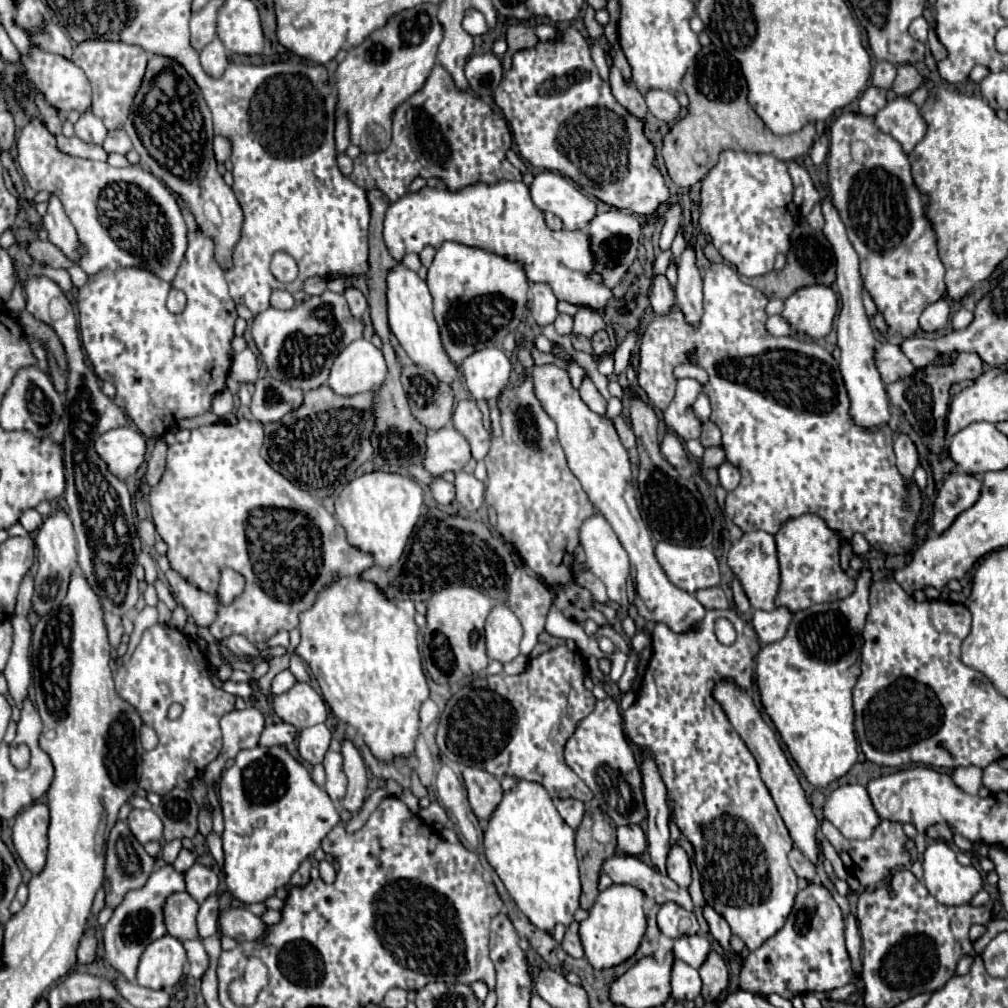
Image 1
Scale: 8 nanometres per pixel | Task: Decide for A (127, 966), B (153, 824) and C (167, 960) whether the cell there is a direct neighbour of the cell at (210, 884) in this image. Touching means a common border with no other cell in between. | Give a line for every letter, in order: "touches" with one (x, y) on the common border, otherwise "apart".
A: touches (184, 882)
B: apart
C: apart

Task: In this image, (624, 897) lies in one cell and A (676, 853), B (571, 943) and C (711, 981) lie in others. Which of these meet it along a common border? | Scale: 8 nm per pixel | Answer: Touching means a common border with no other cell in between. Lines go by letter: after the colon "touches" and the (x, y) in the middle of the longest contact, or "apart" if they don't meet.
A: apart
B: touches (581, 940)
C: apart

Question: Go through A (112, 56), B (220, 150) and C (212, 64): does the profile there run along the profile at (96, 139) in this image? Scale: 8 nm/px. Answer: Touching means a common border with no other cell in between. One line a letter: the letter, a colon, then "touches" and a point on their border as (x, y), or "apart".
A: touches (101, 120)
B: apart
C: apart

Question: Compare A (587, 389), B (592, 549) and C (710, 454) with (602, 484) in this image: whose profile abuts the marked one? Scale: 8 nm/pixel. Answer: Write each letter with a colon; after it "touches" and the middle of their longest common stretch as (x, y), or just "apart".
A: touches (588, 405)
B: touches (617, 537)
C: apart

